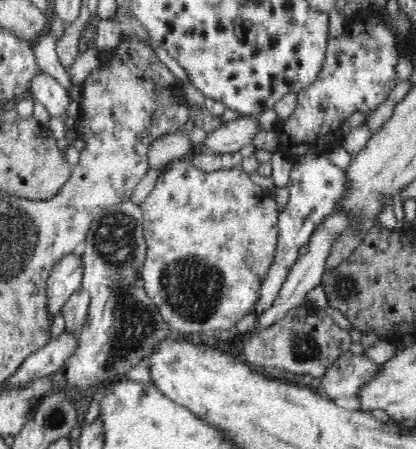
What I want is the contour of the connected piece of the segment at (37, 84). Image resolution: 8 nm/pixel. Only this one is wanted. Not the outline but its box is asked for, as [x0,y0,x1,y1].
[29,73,72,117]

